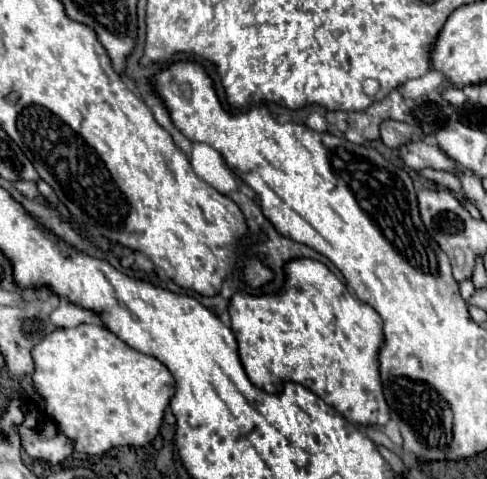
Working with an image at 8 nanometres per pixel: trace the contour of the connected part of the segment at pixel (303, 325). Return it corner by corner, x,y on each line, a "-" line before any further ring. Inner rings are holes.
294,259
286,265
286,285
280,295
248,295
236,293
230,301
232,333
236,335
242,365
250,381
268,391
280,393
288,381
312,389
322,401
328,401
340,415
360,427
386,425
390,411
382,393
378,351
384,345
380,315
364,301
358,301
346,285
320,261

